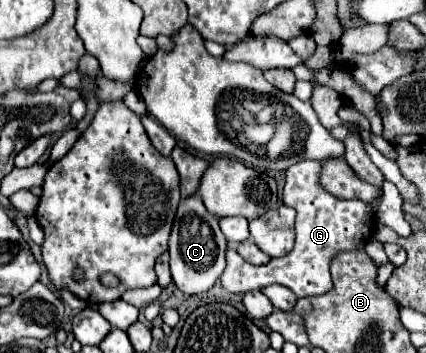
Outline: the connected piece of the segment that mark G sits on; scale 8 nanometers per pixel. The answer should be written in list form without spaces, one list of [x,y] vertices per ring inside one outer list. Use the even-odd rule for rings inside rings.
[[[298,162],[286,170],[284,204],[296,210],[294,250],[282,258],[272,258],[264,266],[252,266],[230,246],[226,250],[226,270],[220,278],[228,292],[244,294],[244,290],[262,290],[268,284],[282,284],[298,298],[304,298],[308,294],[326,294],[332,290],[330,262],[340,252],[358,250],[364,238],[372,236],[372,208],[360,200],[338,200],[326,194],[324,186],[320,186],[320,170],[320,162]]]

